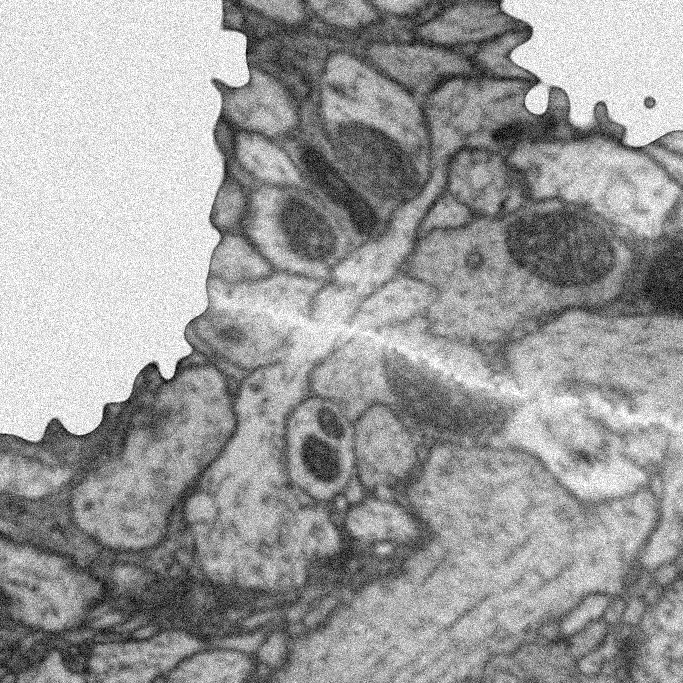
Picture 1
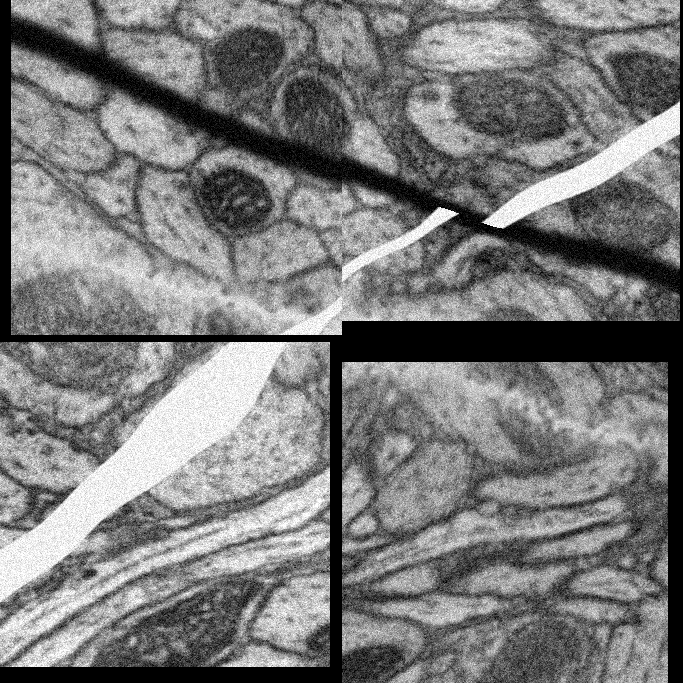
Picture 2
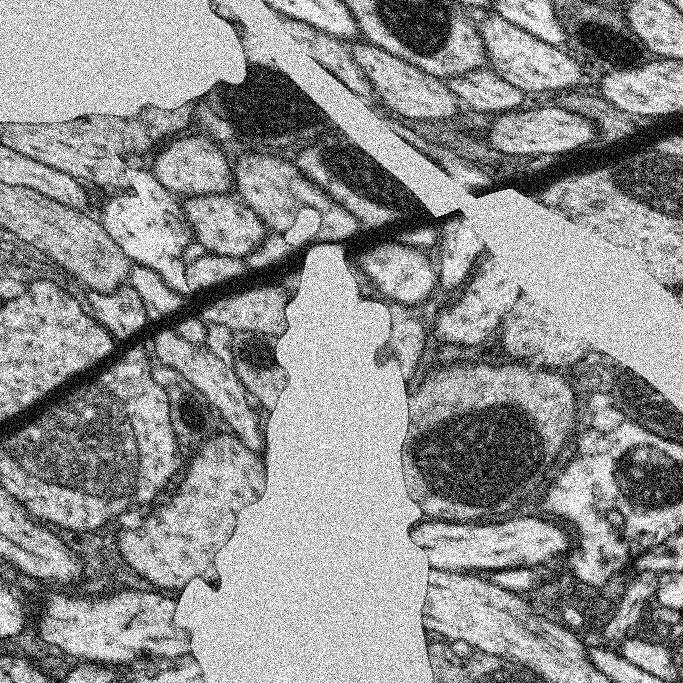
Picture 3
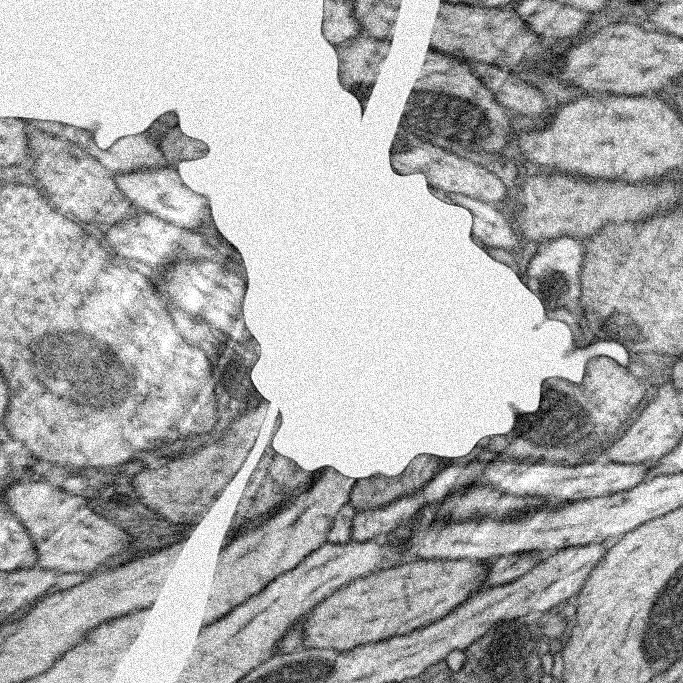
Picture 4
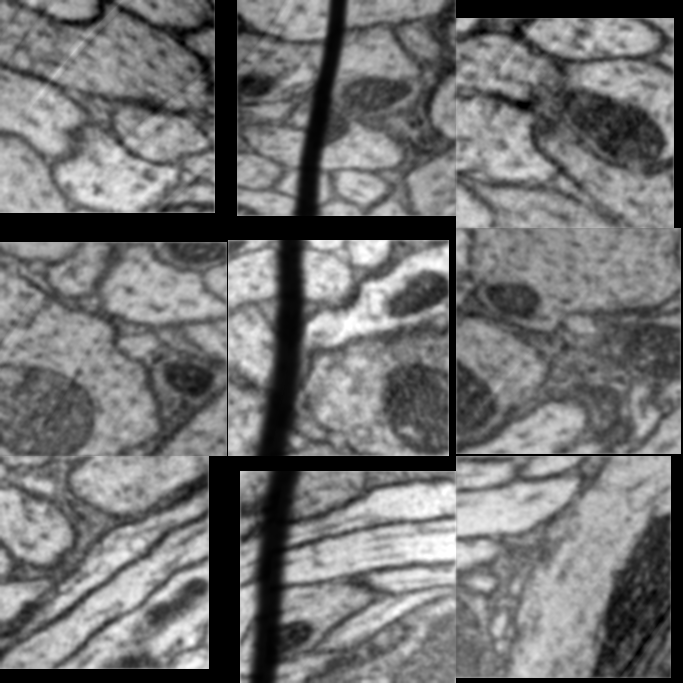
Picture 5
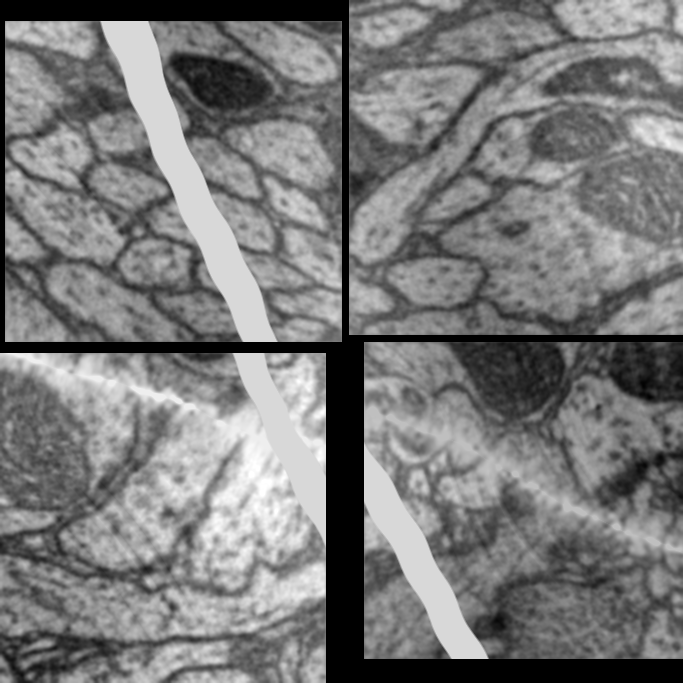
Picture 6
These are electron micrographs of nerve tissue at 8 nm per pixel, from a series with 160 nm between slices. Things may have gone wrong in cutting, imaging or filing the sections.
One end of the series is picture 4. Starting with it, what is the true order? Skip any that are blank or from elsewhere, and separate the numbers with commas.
4, 5, 2, 3, 6, 1

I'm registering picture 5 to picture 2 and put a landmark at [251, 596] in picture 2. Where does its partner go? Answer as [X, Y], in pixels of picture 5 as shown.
[187, 604]

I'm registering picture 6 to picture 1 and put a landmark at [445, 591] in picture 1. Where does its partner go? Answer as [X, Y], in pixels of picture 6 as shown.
[476, 548]

